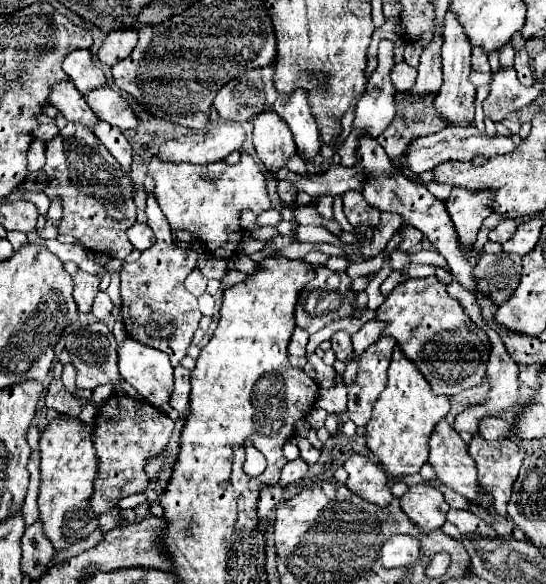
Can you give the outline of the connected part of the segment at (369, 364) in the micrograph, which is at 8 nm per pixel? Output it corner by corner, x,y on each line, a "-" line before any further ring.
380,337
360,355
360,371
354,383
346,385
348,391
348,415
356,425
366,425
374,403
386,387
386,371
396,341
392,337

